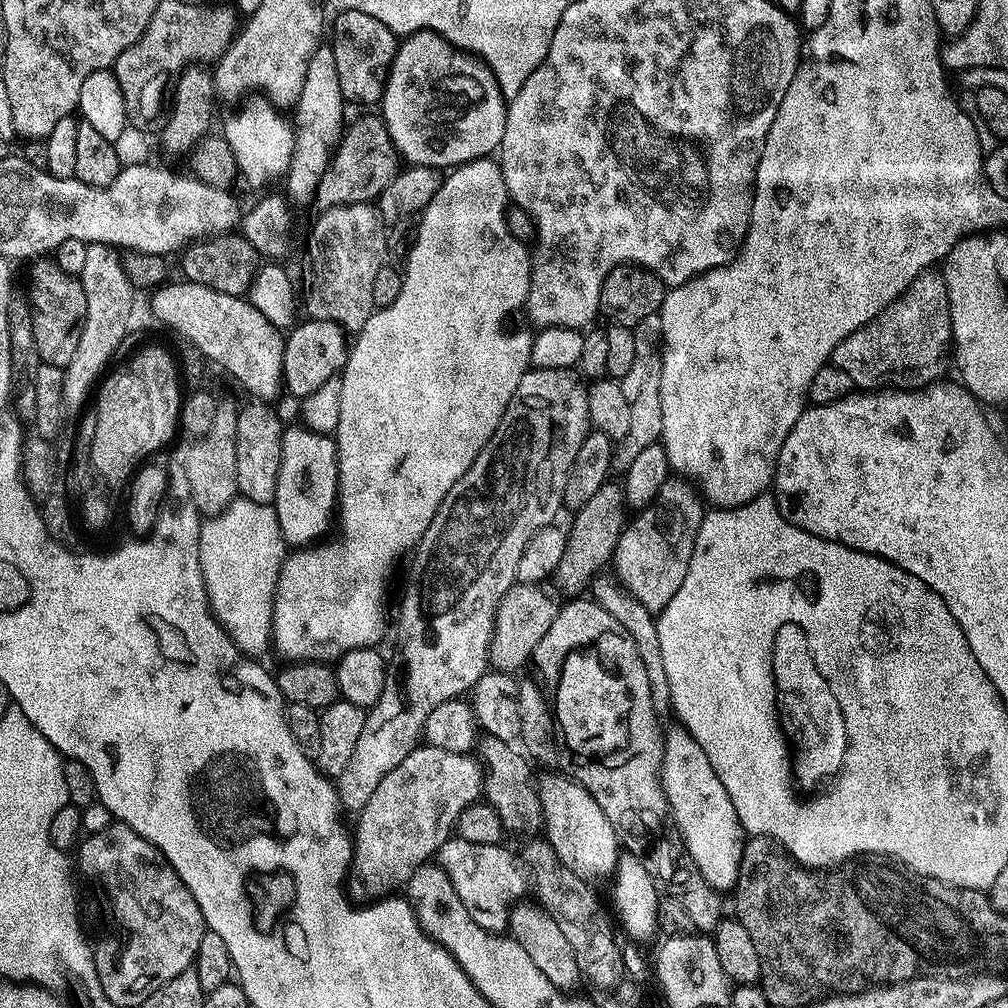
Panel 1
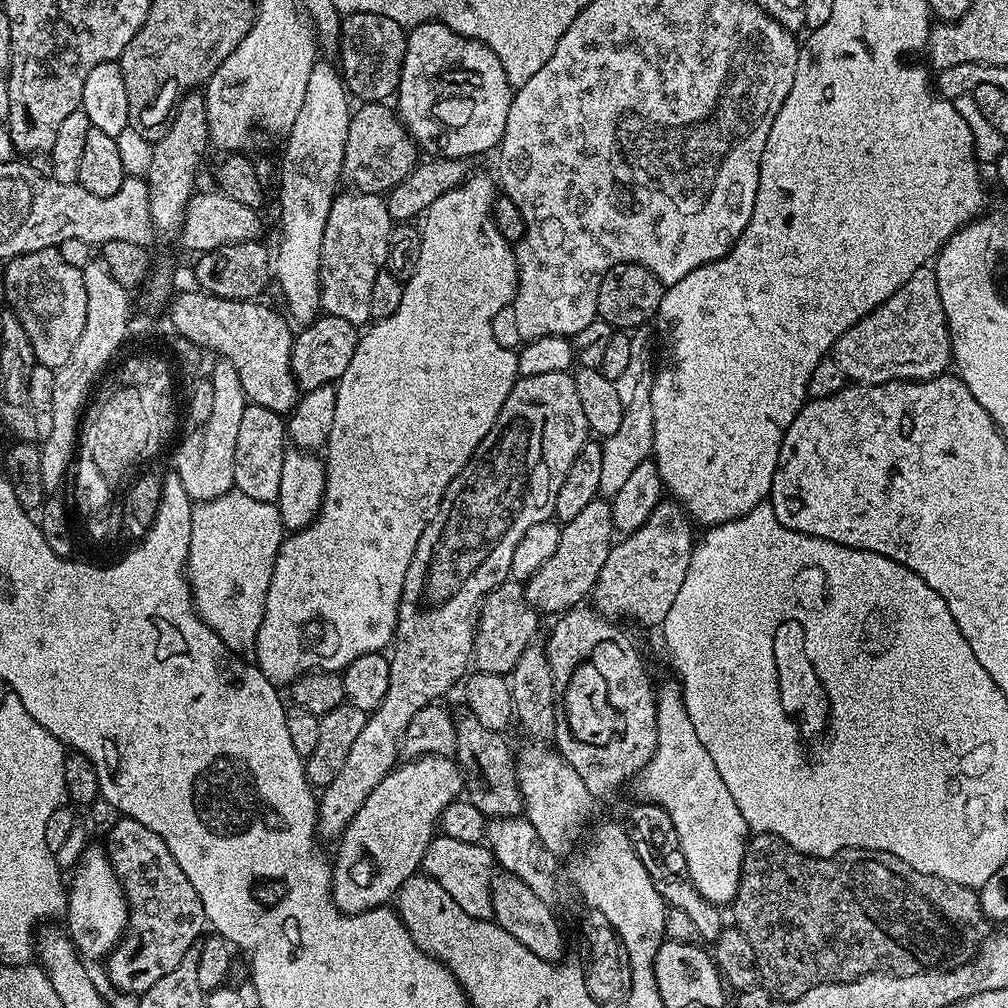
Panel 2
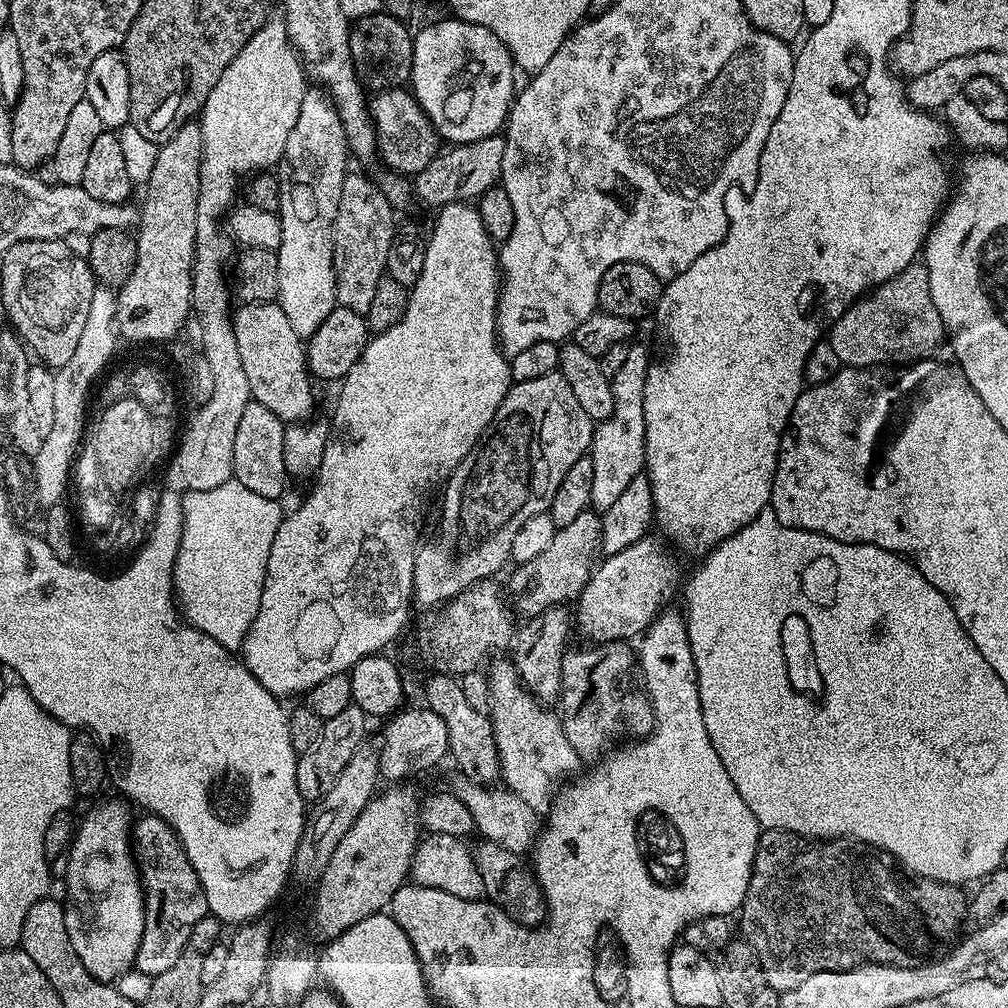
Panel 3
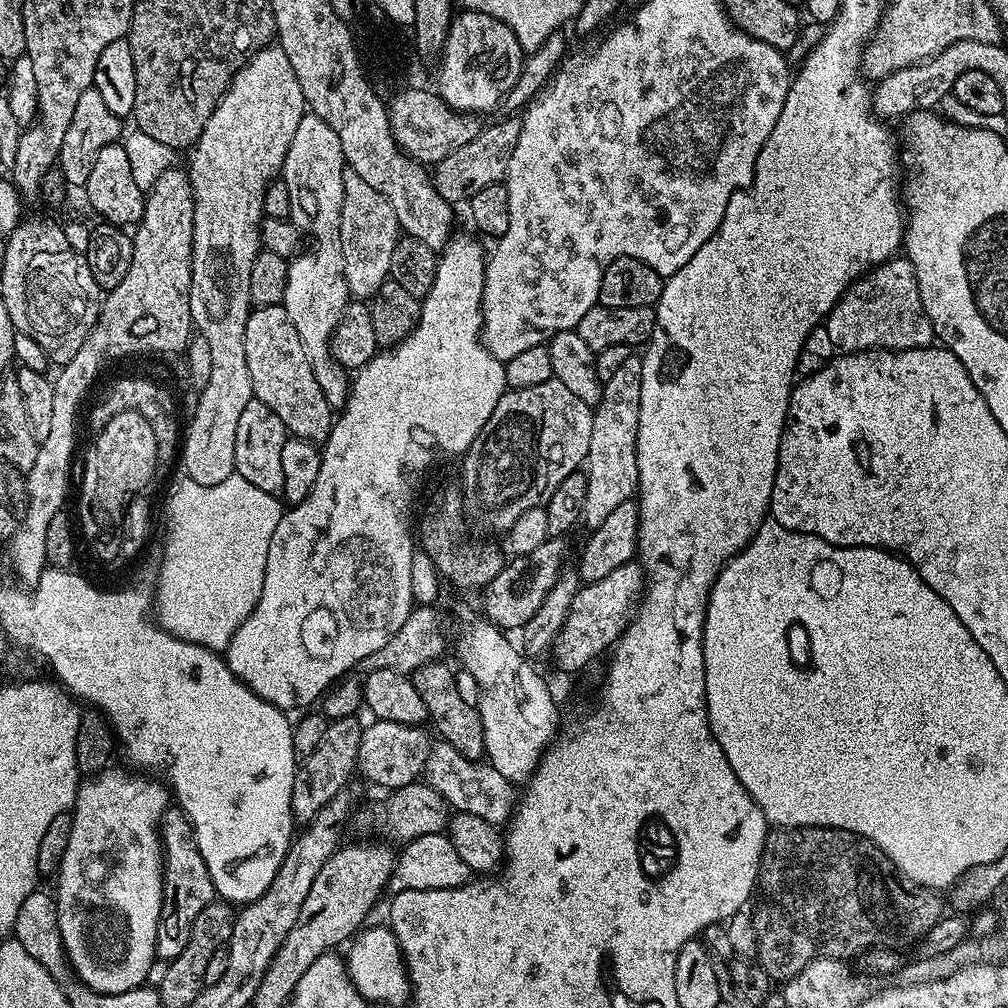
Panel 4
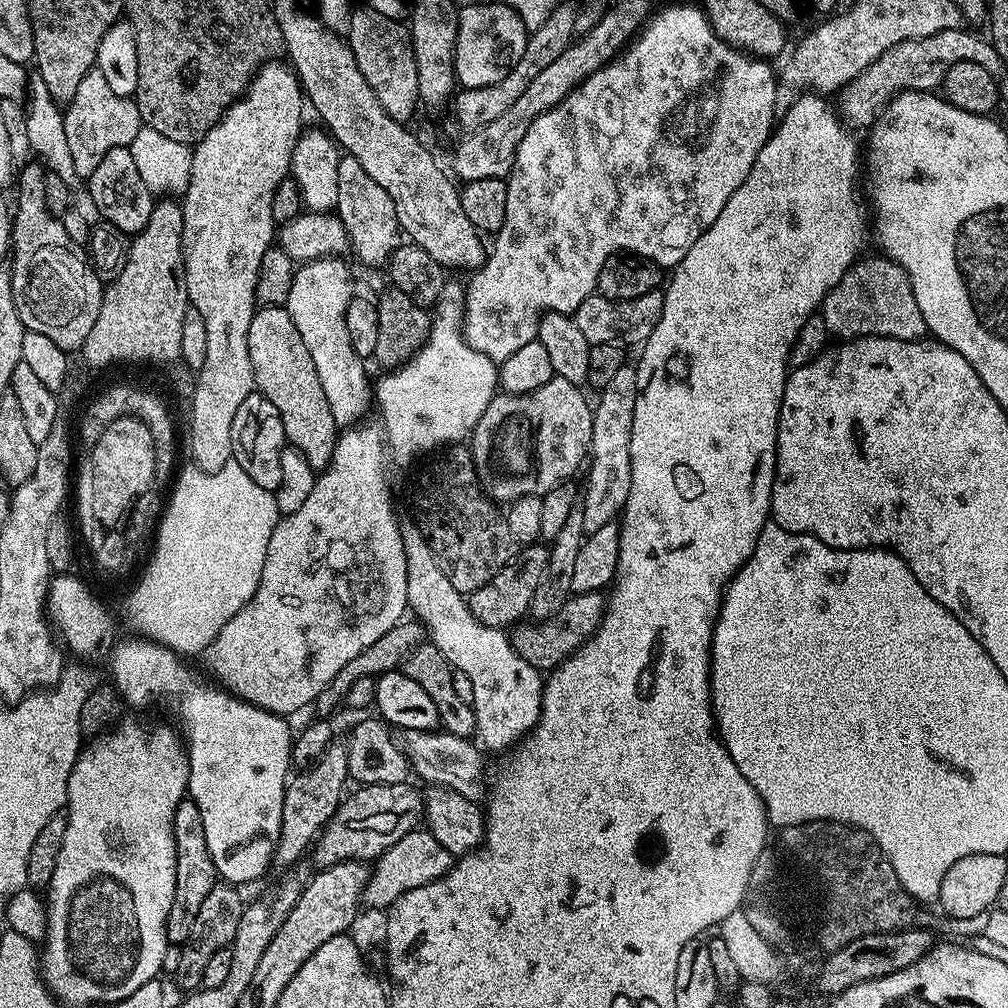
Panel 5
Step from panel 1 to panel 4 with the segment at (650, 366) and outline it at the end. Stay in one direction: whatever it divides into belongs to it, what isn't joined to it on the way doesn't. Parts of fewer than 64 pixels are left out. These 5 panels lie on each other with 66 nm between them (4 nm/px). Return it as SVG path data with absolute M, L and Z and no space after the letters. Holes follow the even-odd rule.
M630 354L614 374L604 381L602 398L595 405L592 413L592 425L590 426L590 450L586 461L586 502L582 506L582 520L589 529L602 526L602 521L607 518L622 502L633 499L638 489L638 458L636 457L636 443L638 442L638 406L642 398L642 359L639 355Z

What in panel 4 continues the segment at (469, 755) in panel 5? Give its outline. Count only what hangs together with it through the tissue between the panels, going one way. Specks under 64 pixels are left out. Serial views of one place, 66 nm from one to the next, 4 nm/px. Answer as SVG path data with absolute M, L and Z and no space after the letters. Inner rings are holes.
M443 742L433 743L424 766L423 783L429 784L448 805L459 812L469 812L486 822L503 825L511 817L517 803L517 789L494 766L458 754L454 746Z

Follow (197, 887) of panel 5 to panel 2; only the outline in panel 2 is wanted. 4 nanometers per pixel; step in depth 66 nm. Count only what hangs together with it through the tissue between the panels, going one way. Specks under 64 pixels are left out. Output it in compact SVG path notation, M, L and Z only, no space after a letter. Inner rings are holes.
M120 818L106 834L108 850L106 857L116 871L116 878L124 887L124 897L128 900L128 928L121 941L112 949L107 957L108 980L116 988L124 992L139 994L150 990L154 982L166 978L186 958L191 948L197 947L198 941L206 932L206 913L202 906L202 898L198 898L198 890L194 890L190 878L182 872L182 866L174 860L174 854L166 846L166 842L154 830L146 830L142 822L134 822Z

